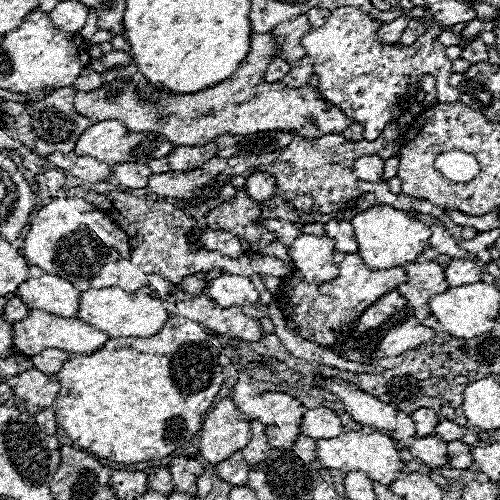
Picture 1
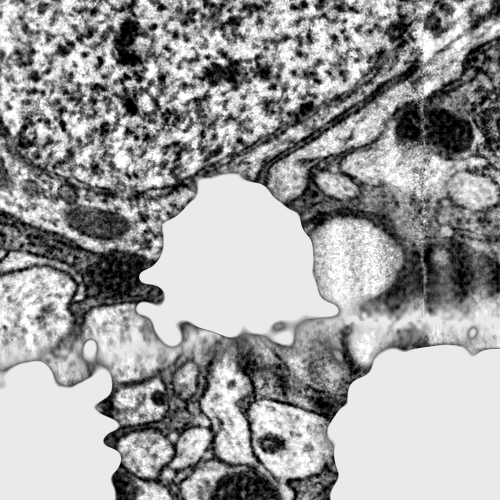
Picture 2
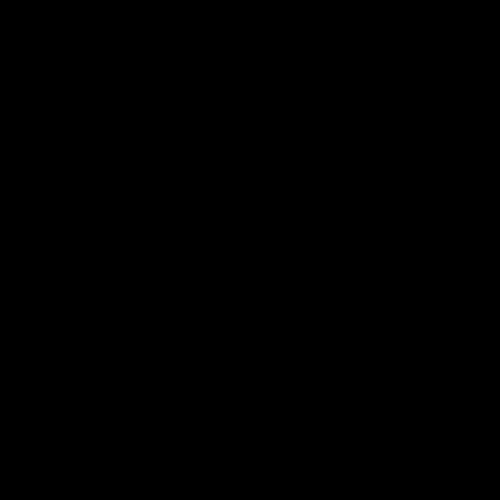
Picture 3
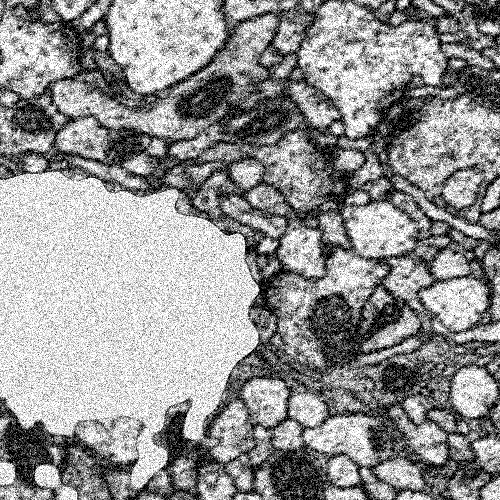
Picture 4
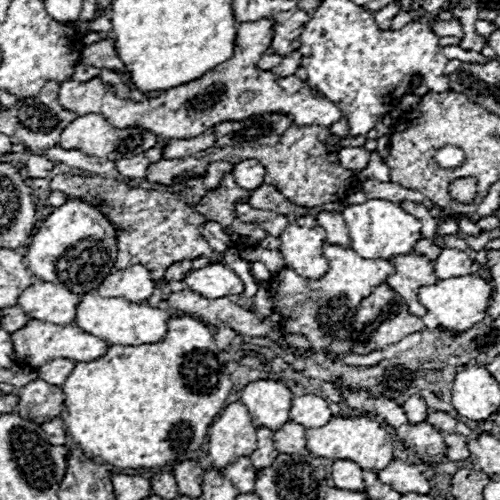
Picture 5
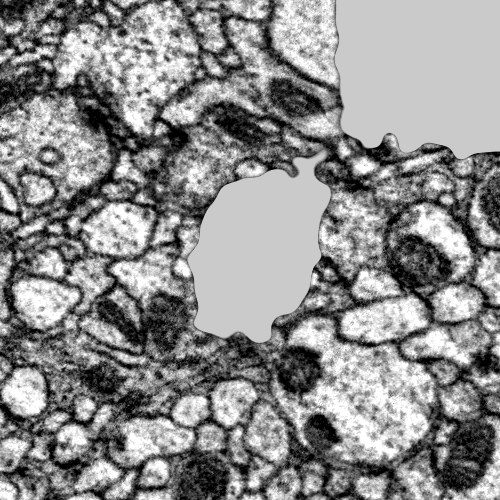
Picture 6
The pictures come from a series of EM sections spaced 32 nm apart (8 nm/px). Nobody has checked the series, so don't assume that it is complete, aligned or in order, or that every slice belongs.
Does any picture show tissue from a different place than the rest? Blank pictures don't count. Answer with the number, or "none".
2

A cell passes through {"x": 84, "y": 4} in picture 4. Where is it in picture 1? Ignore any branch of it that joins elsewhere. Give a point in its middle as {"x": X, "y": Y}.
{"x": 69, "y": 17}

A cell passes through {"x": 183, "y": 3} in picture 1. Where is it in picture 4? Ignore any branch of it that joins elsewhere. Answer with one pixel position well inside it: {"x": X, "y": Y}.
{"x": 165, "y": 21}

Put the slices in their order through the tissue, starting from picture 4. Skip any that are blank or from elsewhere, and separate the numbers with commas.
4, 6, 5, 1

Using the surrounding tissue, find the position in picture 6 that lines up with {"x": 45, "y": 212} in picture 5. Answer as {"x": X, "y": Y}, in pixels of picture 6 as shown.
{"x": 454, "y": 212}

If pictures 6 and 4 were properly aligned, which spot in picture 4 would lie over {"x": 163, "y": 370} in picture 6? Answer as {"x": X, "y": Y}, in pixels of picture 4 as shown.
{"x": 336, "y": 370}

